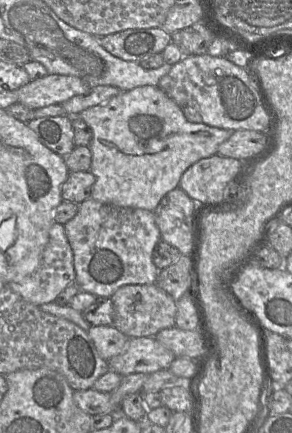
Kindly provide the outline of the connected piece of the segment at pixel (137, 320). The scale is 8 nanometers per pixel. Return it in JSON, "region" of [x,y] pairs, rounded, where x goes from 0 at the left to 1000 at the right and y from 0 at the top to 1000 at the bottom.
{"region":[[[534,656],[425,658],[377,691],[390,709],[384,753],[442,781],[531,778],[548,762],[599,753],[603,695]]]}

